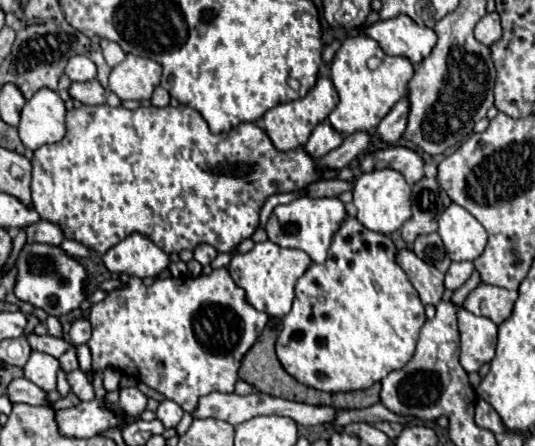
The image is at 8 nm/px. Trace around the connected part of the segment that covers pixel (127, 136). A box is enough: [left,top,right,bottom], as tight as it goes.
[32,105,336,255]

